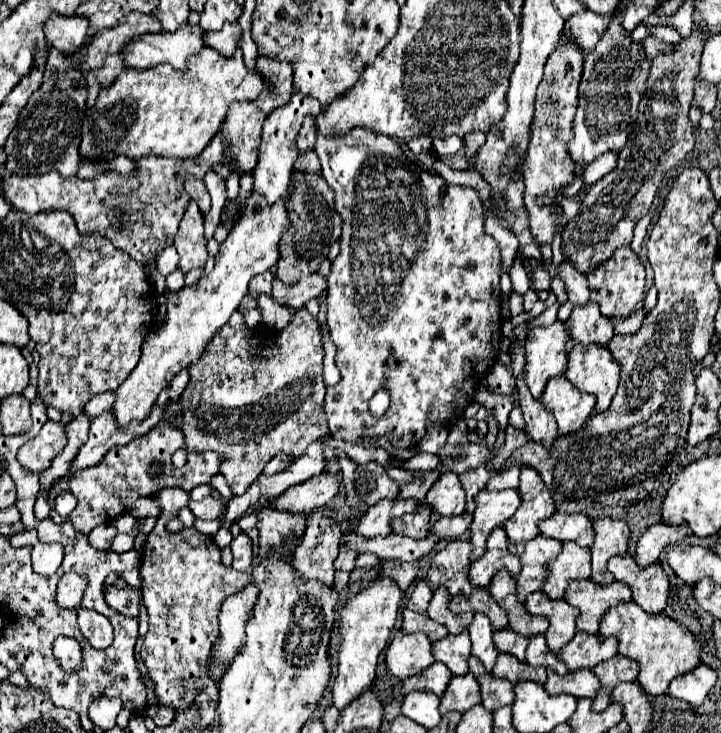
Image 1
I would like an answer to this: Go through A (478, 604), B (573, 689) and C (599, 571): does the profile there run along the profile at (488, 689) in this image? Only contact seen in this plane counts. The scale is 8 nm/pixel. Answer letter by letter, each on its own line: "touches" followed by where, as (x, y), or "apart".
A: apart
B: apart
C: apart

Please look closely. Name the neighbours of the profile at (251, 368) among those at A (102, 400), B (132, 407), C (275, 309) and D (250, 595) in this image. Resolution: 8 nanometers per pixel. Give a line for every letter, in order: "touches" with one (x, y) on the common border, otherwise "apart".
A: apart
B: touches (211, 340)
C: touches (281, 328)
D: apart

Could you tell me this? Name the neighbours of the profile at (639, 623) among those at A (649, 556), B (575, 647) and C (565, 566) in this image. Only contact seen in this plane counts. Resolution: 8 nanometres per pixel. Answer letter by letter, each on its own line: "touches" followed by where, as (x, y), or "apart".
A: apart
B: touches (613, 637)
C: apart

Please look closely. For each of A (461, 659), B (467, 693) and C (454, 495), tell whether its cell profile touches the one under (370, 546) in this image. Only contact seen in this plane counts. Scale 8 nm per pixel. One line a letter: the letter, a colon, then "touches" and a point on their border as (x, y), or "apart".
A: apart
B: apart
C: apart

